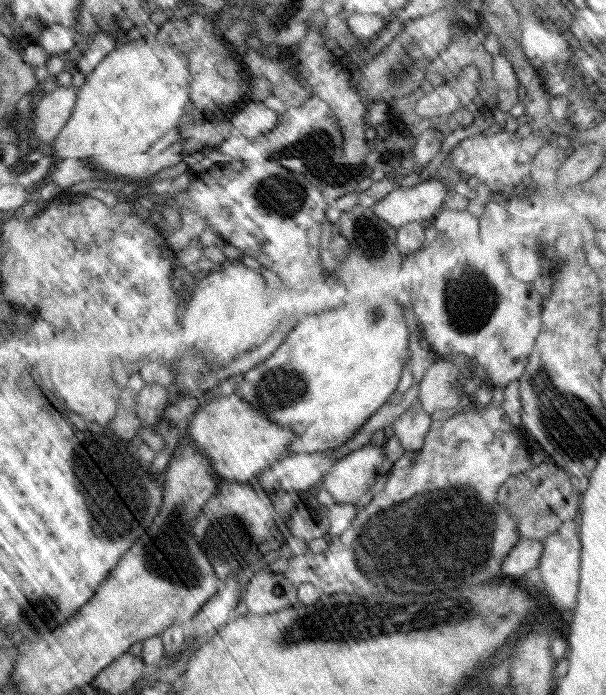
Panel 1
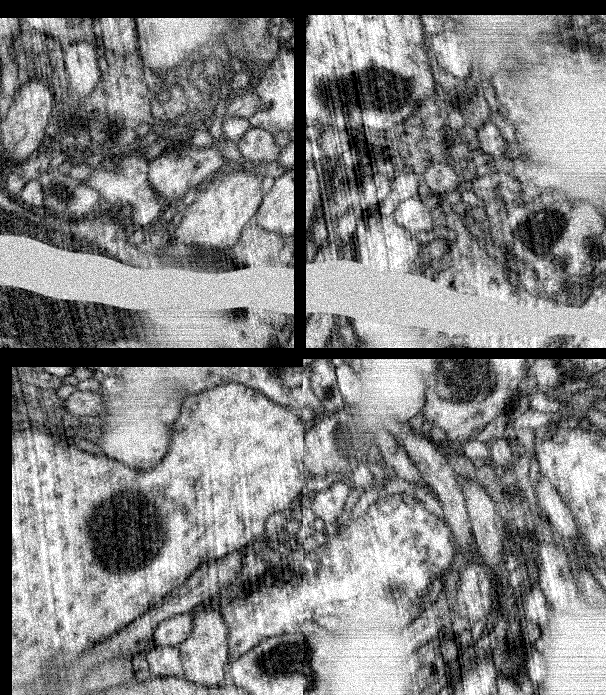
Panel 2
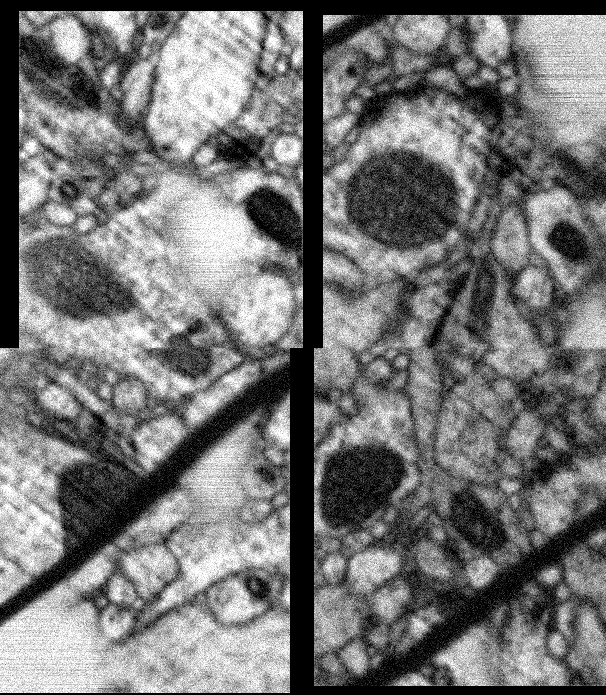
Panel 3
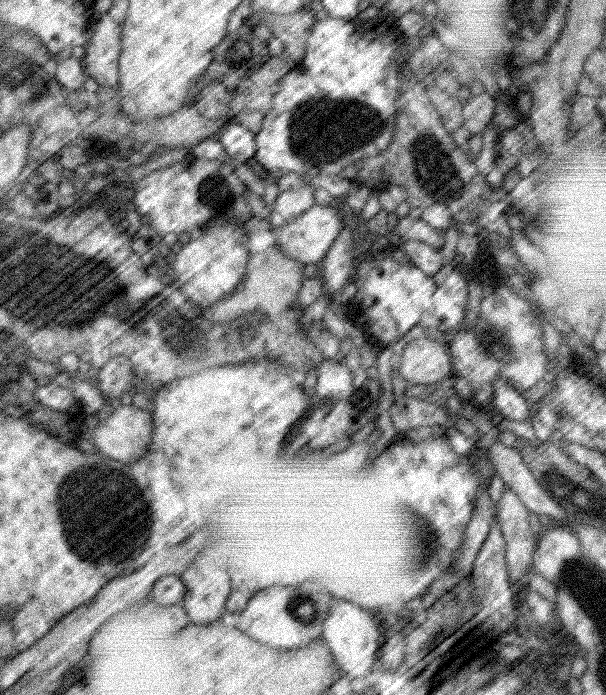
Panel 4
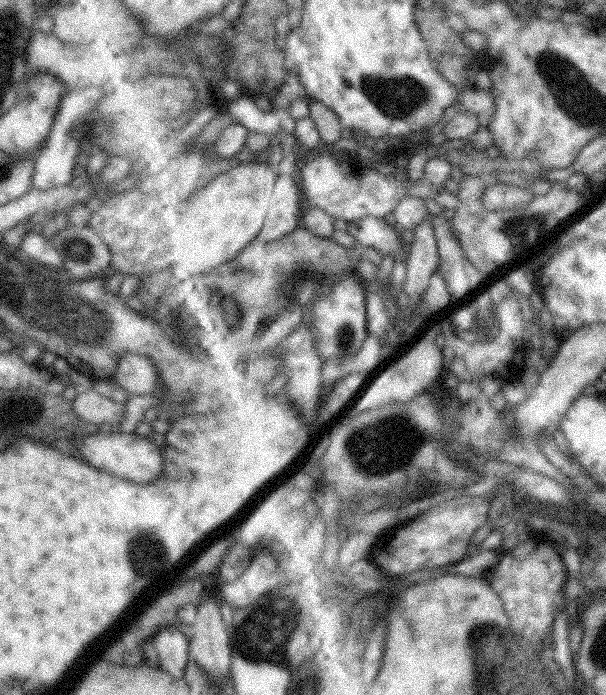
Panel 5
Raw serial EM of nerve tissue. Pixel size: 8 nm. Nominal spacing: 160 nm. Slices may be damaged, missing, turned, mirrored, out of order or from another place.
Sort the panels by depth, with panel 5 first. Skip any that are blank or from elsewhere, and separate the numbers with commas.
5, 2, 4, 3, 1

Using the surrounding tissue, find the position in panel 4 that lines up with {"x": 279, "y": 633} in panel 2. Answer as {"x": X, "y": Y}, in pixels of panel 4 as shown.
{"x": 276, "y": 585}

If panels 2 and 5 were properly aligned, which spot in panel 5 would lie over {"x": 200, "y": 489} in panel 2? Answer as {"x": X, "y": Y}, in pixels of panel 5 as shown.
{"x": 211, "y": 514}

